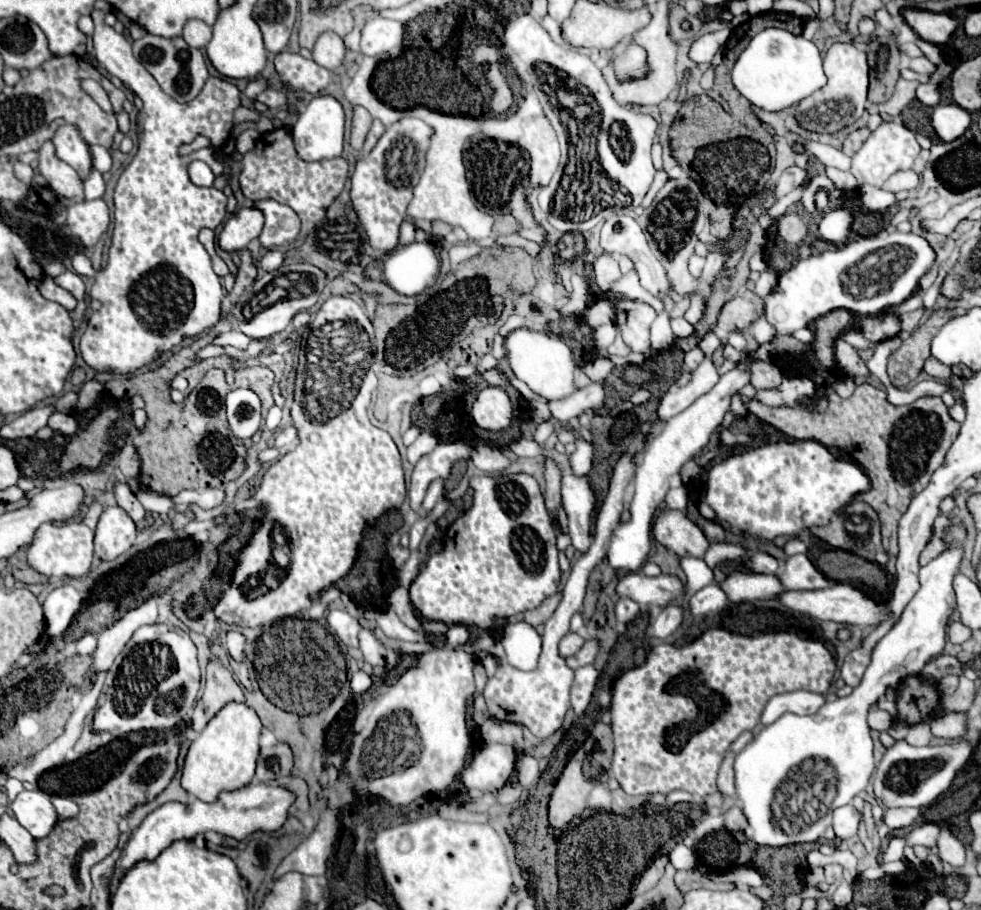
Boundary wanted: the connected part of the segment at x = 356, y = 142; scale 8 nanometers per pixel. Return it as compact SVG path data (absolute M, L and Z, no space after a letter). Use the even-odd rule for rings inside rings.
M354 107L354 117L352 117L352 135L350 135L350 145L354 149L362 149L362 143L370 131L372 117L364 107Z

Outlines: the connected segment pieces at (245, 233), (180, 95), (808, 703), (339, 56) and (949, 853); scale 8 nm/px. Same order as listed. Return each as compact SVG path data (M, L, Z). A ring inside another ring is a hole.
M248 205L226 221L222 233L218 235L218 245L228 253L242 251L252 239L260 235L260 231L262 231L262 213L258 213L258 209L250 209Z
M146 33L142 39L132 43L132 51L134 51L134 57L146 67L146 71L158 81L162 91L168 93L178 103L192 101L202 91L202 87L208 79L208 69L206 69L206 63L204 63L204 55L200 53L200 49L190 47L182 37L156 39L154 35Z
M790 691L790 693L780 693L770 697L768 705L762 711L760 723L770 725L784 713L794 713L794 715L814 715L818 707L824 705L824 695L810 693L810 691Z
M332 31L322 33L316 41L316 45L312 47L312 61L330 71L334 71L342 65L344 55L346 55L346 47L344 47L342 39Z
M940 825L940 835L936 839L936 847L940 849L938 855L942 861L950 865L964 865L964 845L956 835L950 833L948 825Z

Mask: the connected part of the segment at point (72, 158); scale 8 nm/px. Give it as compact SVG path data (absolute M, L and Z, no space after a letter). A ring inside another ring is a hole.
M62 125L52 138L55 147L56 157L62 159L64 163L72 165L76 173L86 179L90 169L92 169L92 157L88 151L86 141L82 141L78 129L74 125Z

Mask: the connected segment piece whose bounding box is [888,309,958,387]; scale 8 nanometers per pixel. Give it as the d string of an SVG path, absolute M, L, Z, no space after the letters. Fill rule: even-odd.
M934 311L920 329L916 329L908 339L902 341L900 349L894 351L888 357L888 377L892 381L892 385L896 387L904 387L908 383L912 383L920 371L922 365L926 361L926 357L930 355L930 341L932 337L938 333L938 329L950 319L958 315L958 311Z

